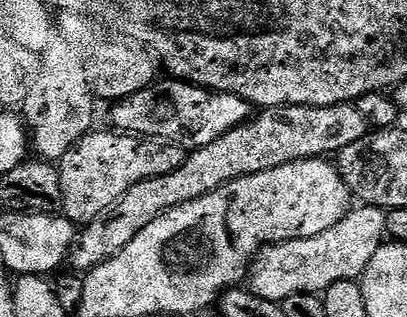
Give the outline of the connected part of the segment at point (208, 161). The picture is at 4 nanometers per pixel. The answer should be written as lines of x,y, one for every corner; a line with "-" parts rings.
354,103
346,105
278,105
272,109
260,108
248,121
241,123
241,127
233,127
233,131
225,131
221,139
213,139
209,147
192,149
183,158
183,165
177,171
169,171
169,175
161,175
153,179
145,179
137,183
137,187
129,187
109,211
97,215
88,225
82,226
81,232
76,236
74,245
69,254
69,265
75,271
90,271
96,269
101,263
113,259
129,243
133,243
136,235
141,235
153,219
165,215
173,207
181,207
185,203
193,203
193,199
201,199
223,185
236,181
249,175
257,175
261,171
273,171
273,167
285,167
285,163
298,161
312,161
315,157
324,159
337,155
345,147
357,143
357,139
367,136
369,126
365,123
361,111
357,111

